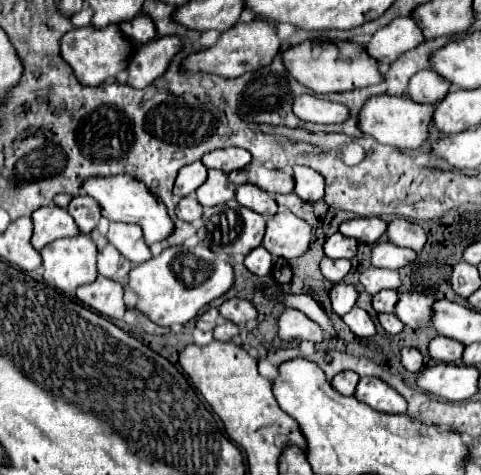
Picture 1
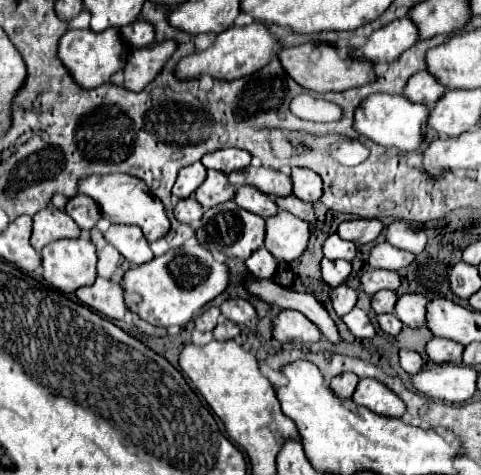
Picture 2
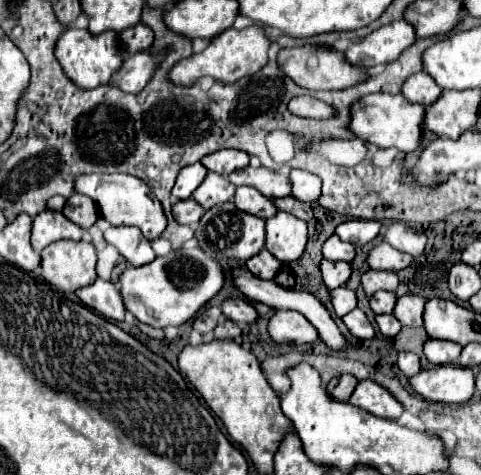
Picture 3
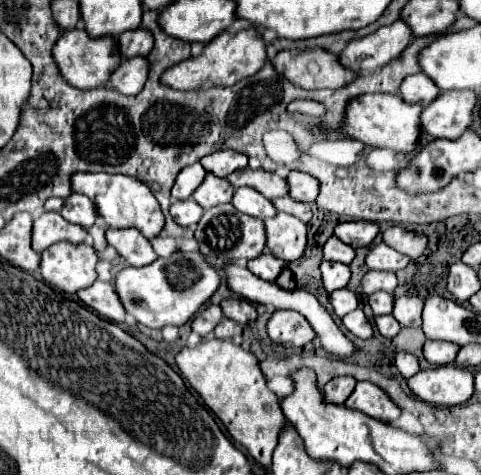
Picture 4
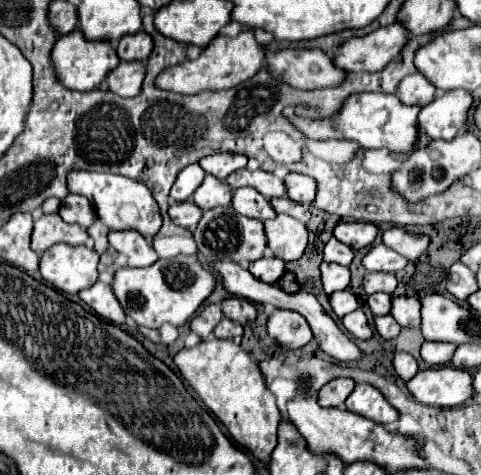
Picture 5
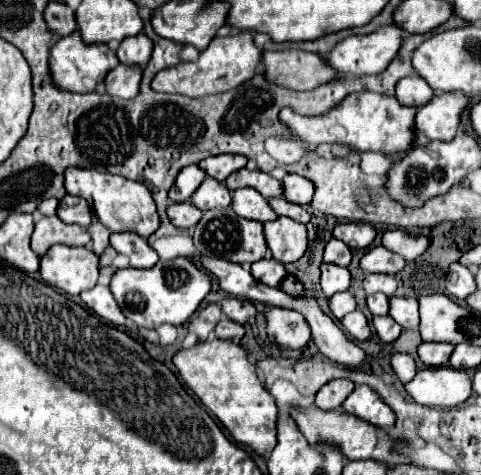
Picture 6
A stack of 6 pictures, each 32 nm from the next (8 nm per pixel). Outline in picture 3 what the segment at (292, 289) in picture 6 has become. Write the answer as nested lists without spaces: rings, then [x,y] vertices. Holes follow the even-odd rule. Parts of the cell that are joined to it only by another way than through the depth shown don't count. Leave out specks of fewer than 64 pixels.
[[[288,264],[282,266],[282,270],[280,270],[280,274],[274,278],[274,282],[280,284],[282,288],[294,288],[294,274],[292,274],[292,270],[290,270]]]

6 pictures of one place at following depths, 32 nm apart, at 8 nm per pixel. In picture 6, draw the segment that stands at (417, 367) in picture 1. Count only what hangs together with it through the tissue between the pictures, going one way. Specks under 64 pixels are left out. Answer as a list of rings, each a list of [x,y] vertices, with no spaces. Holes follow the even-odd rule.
[[[394,354],[392,356],[392,368],[394,368],[394,372],[402,384],[410,382],[416,374],[416,362],[408,354]]]

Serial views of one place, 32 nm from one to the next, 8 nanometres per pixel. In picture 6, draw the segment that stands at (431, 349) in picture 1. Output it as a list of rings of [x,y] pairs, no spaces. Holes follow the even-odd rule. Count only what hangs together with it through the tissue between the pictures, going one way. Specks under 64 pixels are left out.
[[[424,342],[418,346],[418,358],[430,368],[446,366],[452,350],[454,350],[452,344],[428,344],[428,342]]]

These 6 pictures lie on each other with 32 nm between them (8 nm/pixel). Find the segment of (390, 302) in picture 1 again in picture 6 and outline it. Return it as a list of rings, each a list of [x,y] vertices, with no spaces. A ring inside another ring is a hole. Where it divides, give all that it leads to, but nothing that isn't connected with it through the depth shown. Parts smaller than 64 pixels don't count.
[[[372,294],[368,296],[368,310],[376,316],[376,314],[388,314],[388,296],[384,294]]]

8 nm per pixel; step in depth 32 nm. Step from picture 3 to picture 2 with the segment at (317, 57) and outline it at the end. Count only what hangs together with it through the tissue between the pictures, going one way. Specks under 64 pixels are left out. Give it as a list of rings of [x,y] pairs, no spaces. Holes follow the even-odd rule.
[[[308,42],[302,46],[294,46],[294,48],[282,48],[278,54],[278,60],[282,68],[288,72],[288,76],[292,76],[302,88],[308,88],[314,92],[340,92],[346,88],[368,84],[376,78],[372,72],[372,66],[350,58],[350,48],[336,48],[330,44]]]

